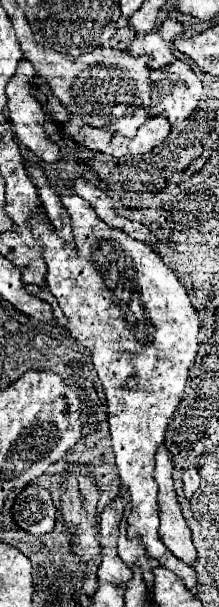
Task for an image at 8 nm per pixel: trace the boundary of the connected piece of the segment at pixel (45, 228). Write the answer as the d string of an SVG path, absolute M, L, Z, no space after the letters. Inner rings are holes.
M70 188L66 190L66 194L60 194L60 202L72 218L72 234L76 248L64 248L66 242L58 238L42 204L38 212L32 214L28 226L36 242L42 246L42 256L48 264L46 284L50 286L58 304L62 306L72 336L92 352L94 368L106 392L108 424L116 454L116 466L120 480L128 488L130 496L130 512L126 518L128 538L140 538L142 544L146 546L148 556L156 558L164 568L172 570L184 582L186 588L194 588L196 586L194 568L176 560L176 556L162 544L162 538L158 534L160 518L158 518L158 484L154 480L154 454L158 446L162 446L164 442L168 422L184 398L188 372L196 362L198 354L196 334L200 334L200 320L196 320L196 308L192 308L192 300L188 300L188 292L184 292L184 286L180 284L174 270L168 264L164 264L164 260L150 246L102 222L96 216L94 208L84 198L74 194ZM128 376L138 376L136 390L122 390Z

